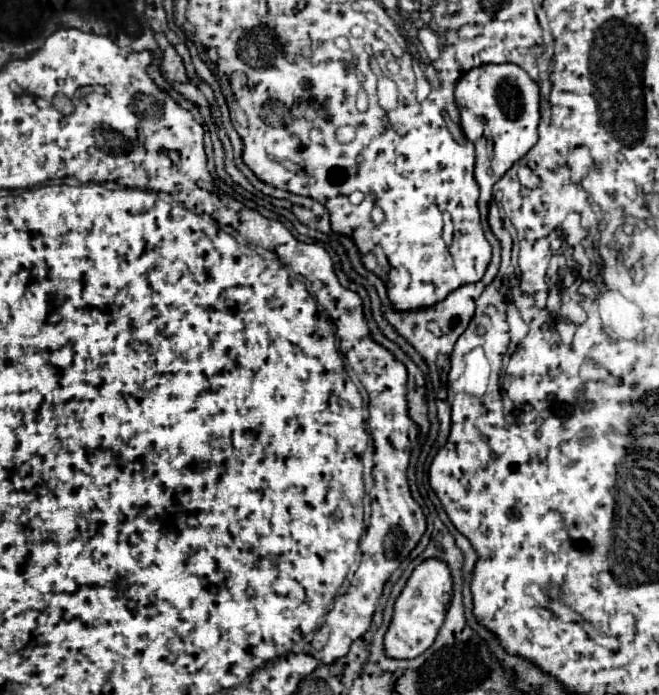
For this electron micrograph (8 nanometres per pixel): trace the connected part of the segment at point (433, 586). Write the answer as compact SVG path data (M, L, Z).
M425 559L423 563L419 563L411 573L405 589L397 597L395 615L385 633L387 655L395 659L413 659L423 651L427 651L433 645L445 621L451 595L453 595L453 577L449 565L443 559Z

